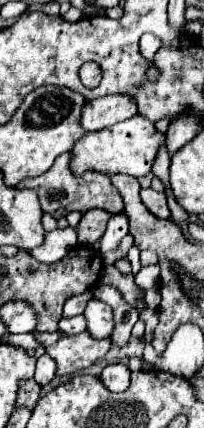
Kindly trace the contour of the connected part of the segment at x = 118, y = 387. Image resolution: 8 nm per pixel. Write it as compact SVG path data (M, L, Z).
M115 363L115 365L107 365L101 373L101 381L109 391L121 393L127 391L129 383L131 383L131 371L127 365L123 363Z

